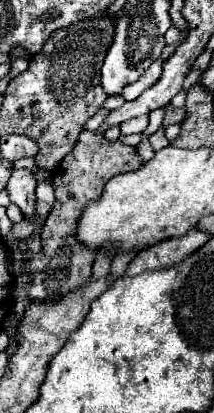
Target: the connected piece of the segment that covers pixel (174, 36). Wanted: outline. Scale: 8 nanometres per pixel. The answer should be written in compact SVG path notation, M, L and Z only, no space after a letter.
M171 26L167 32L165 32L165 46L173 46L173 48L179 48L185 40L185 34L181 34L175 26Z

